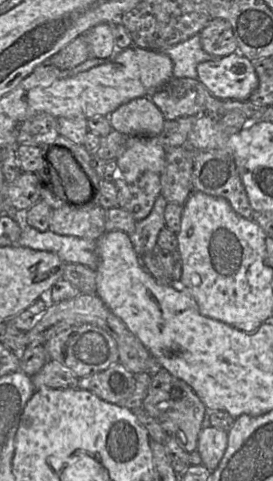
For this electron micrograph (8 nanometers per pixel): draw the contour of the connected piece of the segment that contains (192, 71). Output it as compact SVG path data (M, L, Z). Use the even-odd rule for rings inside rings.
M199 34L176 45L170 46L162 52L168 55L173 62L173 78L197 79L198 64L217 58L203 50Z

